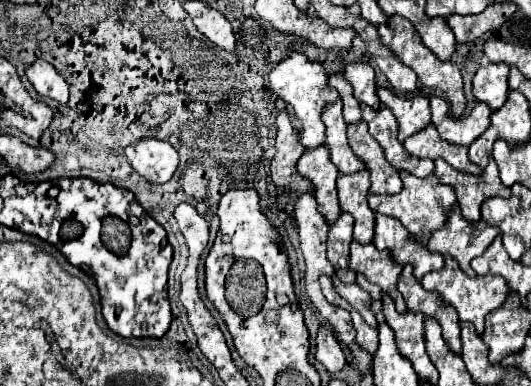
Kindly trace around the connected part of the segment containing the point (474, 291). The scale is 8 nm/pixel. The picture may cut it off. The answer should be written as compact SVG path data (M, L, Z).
M445 257L445 267L439 269L439 271L431 271L427 273L423 279L421 279L421 285L427 289L427 291L437 291L441 293L441 299L447 303L447 305L453 305L457 309L457 315L461 321L467 321L467 323L473 323L477 333L481 335L483 331L483 323L485 323L485 315L491 313L493 309L501 307L505 295L507 295L507 283L503 277L499 275L477 275L477 277L467 277L457 261L453 257Z

